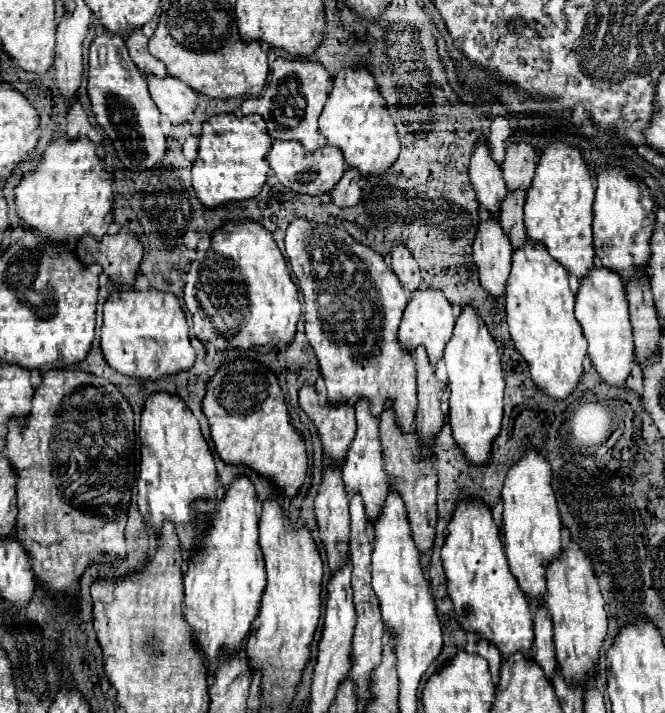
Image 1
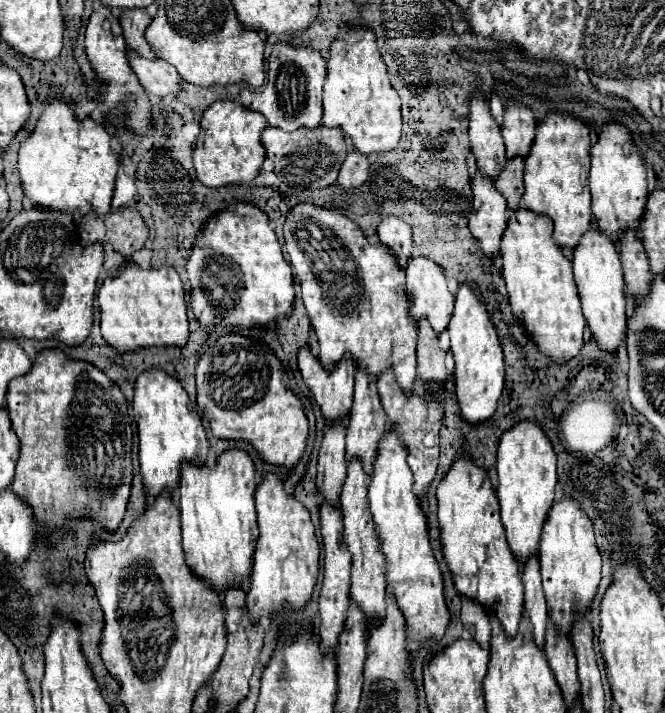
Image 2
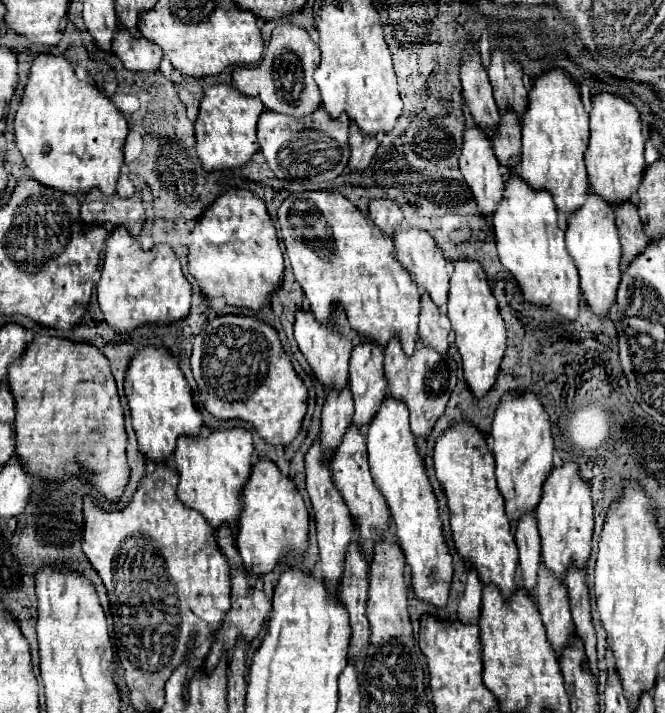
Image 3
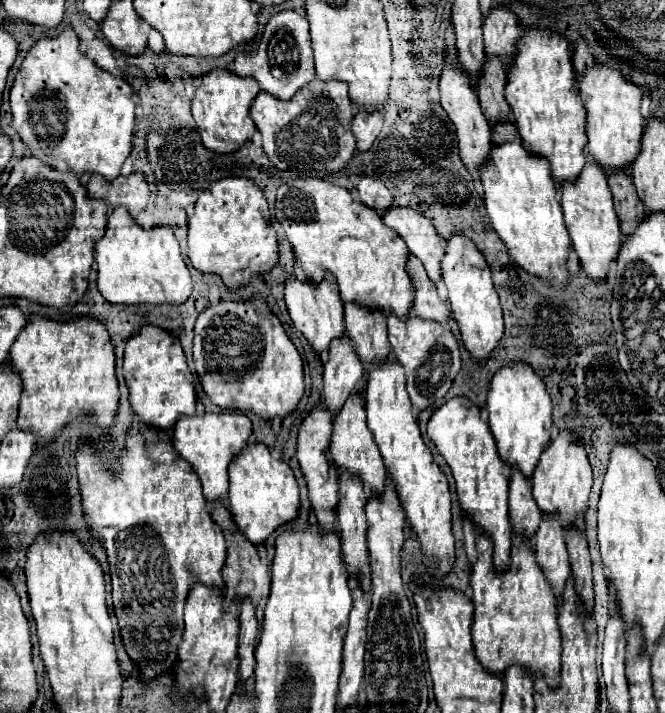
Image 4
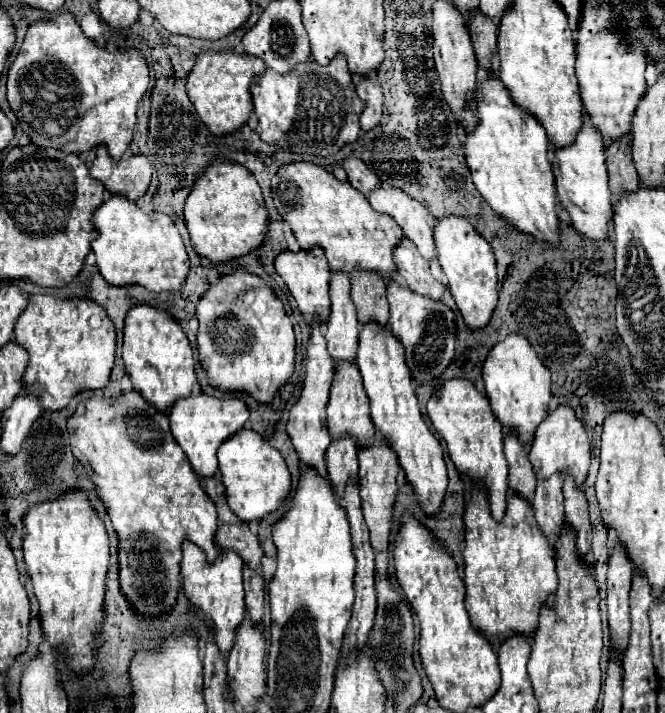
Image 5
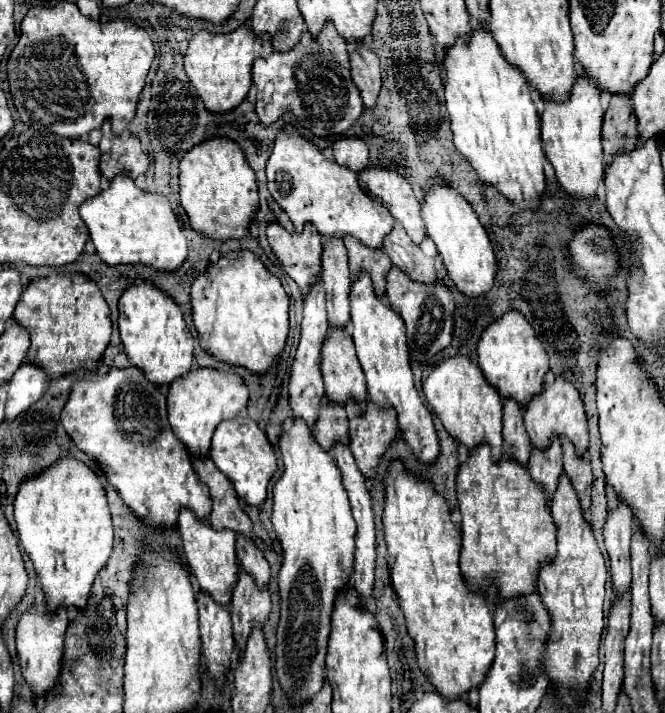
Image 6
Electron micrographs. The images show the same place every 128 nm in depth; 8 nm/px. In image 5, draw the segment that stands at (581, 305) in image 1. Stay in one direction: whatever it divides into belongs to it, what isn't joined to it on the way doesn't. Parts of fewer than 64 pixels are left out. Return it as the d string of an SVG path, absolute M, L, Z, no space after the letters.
M584 114L584 122L572 146L554 148L552 168L556 178L556 190L560 204L568 210L574 228L580 234L586 234L594 240L604 240L608 236L608 220L612 218L612 200L608 190L608 174L604 164L604 142L600 130L592 126L588 114Z

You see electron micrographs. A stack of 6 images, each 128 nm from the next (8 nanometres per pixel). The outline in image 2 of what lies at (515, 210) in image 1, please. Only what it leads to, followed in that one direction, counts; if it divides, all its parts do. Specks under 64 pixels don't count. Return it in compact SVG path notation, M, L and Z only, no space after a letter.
M514 156L514 158L506 160L500 176L494 182L496 188L504 194L508 208L520 208L522 206L522 194L524 194L522 174L524 174L524 158Z

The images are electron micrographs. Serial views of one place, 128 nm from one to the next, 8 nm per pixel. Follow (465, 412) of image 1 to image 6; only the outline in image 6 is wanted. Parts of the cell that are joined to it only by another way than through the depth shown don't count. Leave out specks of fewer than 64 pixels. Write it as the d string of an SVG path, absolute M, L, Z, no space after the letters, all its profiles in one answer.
M438 182L434 186L424 188L424 202L422 202L420 214L426 224L428 236L434 240L434 244L444 260L448 276L460 288L460 292L464 292L468 296L486 294L494 282L496 258L494 258L490 238L488 238L484 226L480 224L476 212L472 210L470 202L464 200L464 196L458 196L458 192L452 186Z

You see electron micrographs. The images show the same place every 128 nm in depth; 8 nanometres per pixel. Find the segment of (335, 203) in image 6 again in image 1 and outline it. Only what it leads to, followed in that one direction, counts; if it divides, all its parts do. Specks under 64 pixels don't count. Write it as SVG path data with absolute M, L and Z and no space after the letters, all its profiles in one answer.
M294 218L286 230L286 258L304 294L306 338L316 352L318 366L328 386L328 402L356 402L356 398L364 396L372 402L372 414L380 416L384 400L392 398L402 432L410 432L416 412L416 364L414 356L408 356L396 340L396 328L400 326L408 302L408 290L400 284L394 272L388 270L384 256L332 224Z

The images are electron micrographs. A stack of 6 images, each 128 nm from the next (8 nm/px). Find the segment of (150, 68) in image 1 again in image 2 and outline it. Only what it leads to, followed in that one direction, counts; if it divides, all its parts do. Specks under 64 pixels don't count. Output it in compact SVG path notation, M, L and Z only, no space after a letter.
M128 8L128 12L120 12L120 24L122 24L128 48L138 52L144 58L154 58L154 52L144 40L144 30L148 22L150 22L150 14L146 8L140 8L140 10Z

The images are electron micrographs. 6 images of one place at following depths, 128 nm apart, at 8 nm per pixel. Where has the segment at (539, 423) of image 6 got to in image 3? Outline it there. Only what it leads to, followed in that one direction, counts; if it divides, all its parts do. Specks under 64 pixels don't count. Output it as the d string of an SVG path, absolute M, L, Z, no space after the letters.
M564 462L562 466L554 466L554 470L544 480L542 498L536 506L536 518L542 538L544 564L560 578L564 578L570 562L576 562L576 566L580 568L584 568L588 562L594 526L590 494L590 484L582 478L580 466L576 462Z

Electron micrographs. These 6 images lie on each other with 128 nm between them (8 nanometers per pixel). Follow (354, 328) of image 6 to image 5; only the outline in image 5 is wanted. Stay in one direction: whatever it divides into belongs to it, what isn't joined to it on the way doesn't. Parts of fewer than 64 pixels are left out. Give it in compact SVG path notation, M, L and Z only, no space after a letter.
M364 324L360 330L356 364L362 374L366 394L370 398L370 414L374 426L398 454L398 462L404 468L408 482L412 482L422 510L426 514L438 512L448 486L446 464L442 446L436 440L434 432L428 428L424 414L420 412L412 376L408 372L408 366L404 364L404 348L400 348L400 340L396 340L396 336L392 336L386 326L380 328L378 324Z

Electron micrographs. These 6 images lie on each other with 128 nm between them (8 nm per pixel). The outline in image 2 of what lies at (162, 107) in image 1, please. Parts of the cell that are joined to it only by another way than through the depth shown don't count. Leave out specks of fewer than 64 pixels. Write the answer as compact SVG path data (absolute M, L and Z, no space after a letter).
M136 52L128 54L130 68L138 76L142 88L158 98L164 98L168 94L178 92L178 72L172 68L166 60L154 58L154 60L144 60L142 56L136 56Z

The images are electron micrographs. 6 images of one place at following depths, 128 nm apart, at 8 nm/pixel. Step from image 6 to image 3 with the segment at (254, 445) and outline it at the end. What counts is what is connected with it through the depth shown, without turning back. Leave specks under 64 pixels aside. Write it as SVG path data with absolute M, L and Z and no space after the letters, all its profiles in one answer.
M260 458L252 466L250 478L244 484L240 496L242 496L242 514L236 530L236 546L244 564L252 574L262 576L266 572L272 572L278 560L286 556L296 556L298 552L306 550L306 538L308 538L306 504L292 478L284 476L272 460Z

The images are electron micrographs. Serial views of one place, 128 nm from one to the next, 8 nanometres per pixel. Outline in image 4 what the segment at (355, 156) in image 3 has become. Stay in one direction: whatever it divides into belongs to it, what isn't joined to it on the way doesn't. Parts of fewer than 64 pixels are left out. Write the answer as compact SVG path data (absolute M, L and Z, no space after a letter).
M362 108L354 116L352 122L352 132L358 140L358 150L370 150L372 142L382 130L382 114L380 112L364 112Z

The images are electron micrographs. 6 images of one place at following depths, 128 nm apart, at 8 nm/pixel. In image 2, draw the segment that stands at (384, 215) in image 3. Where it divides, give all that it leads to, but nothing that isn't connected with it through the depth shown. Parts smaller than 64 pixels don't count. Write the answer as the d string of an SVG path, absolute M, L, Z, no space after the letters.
M384 216L380 220L378 238L380 238L380 242L384 242L392 248L400 266L404 266L406 260L412 256L412 230L398 216Z

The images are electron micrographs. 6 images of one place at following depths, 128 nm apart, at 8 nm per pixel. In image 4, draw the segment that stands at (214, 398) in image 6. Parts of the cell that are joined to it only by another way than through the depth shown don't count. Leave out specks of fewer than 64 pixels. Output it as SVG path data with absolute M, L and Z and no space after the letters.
M204 412L194 416L180 416L174 426L174 448L192 464L198 474L206 500L218 500L228 494L228 464L246 446L252 432L252 422L246 414L238 412Z

